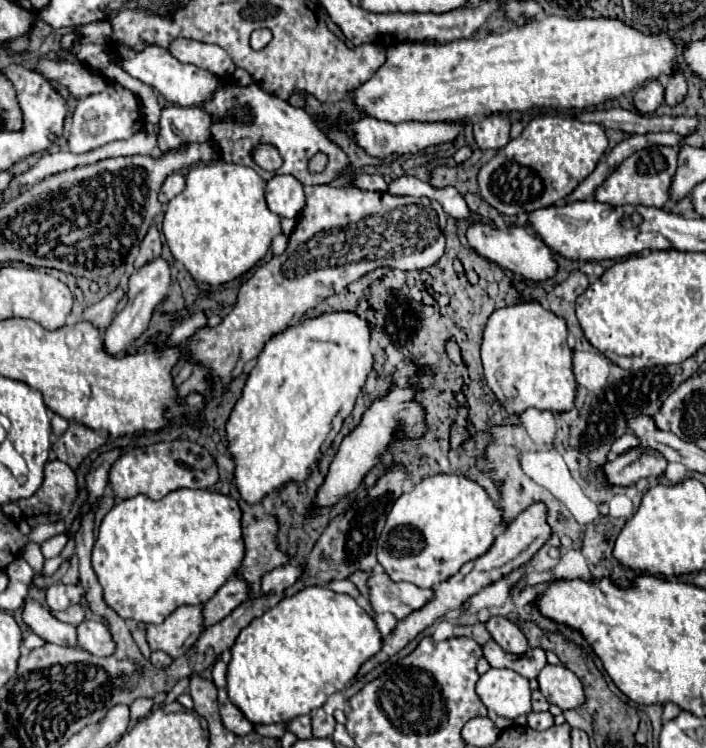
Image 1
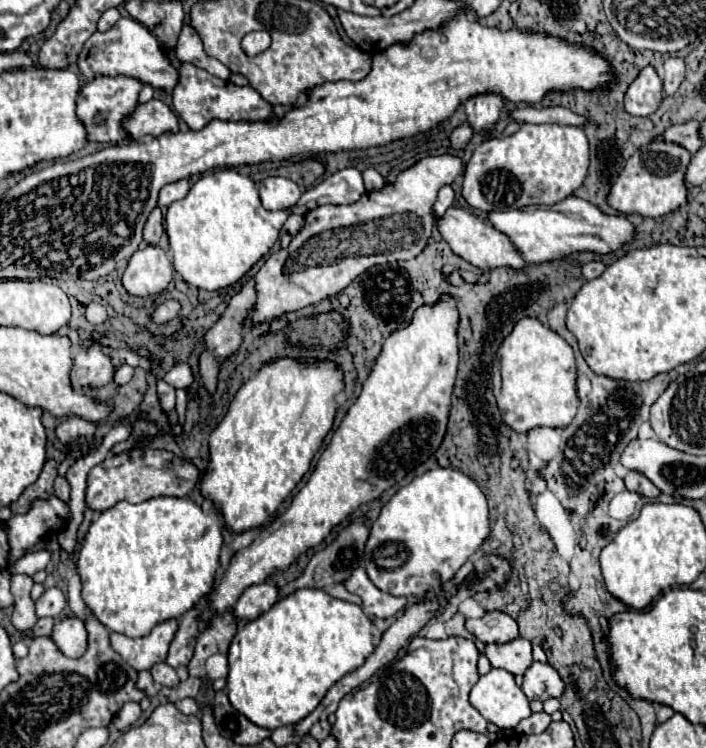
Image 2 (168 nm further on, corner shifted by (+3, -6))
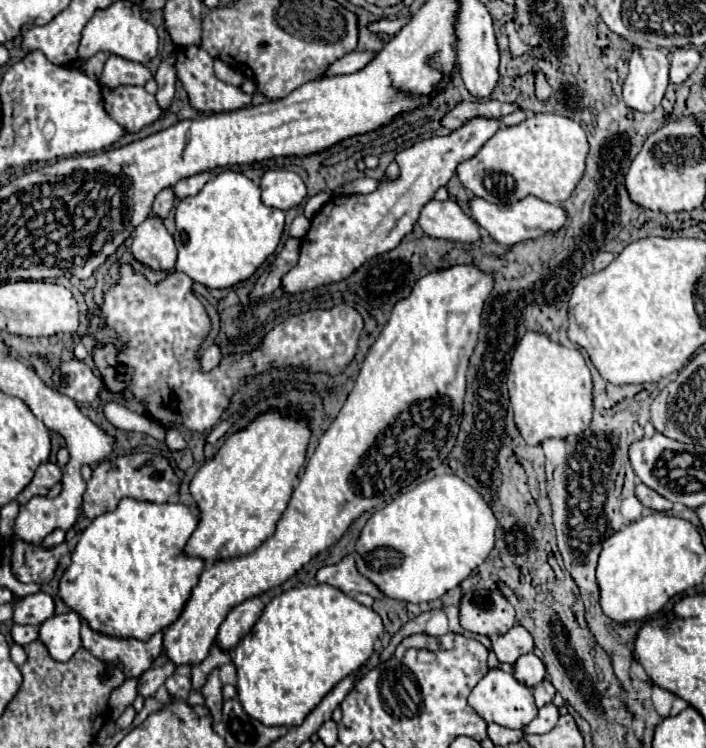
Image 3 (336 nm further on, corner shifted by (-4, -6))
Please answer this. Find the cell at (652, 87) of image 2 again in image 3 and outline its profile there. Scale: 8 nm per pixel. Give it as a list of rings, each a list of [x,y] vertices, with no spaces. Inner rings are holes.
[[[656,47],[636,49],[624,81],[624,103],[634,111],[650,113],[662,103],[668,83],[668,51]]]

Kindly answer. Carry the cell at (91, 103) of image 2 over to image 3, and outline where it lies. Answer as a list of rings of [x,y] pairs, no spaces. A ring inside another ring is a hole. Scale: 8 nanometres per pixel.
[[[110,55],[104,71],[100,75],[100,87],[106,89],[116,89],[122,85],[146,85],[146,81],[152,79],[152,73],[148,71],[146,65],[126,61],[118,55]]]

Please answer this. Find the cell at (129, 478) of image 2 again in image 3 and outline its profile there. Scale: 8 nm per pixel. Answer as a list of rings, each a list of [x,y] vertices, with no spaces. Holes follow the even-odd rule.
[[[132,453],[124,457],[104,459],[92,473],[92,479],[86,483],[82,513],[84,517],[98,517],[102,513],[112,513],[120,499],[130,497],[138,501],[152,501],[152,503],[166,503],[172,501],[180,491],[180,477],[176,475],[170,461],[162,455],[154,453]]]

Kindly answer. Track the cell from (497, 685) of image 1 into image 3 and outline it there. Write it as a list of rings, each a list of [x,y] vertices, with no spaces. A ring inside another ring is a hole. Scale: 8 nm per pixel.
[[[490,669],[488,675],[472,689],[468,703],[486,723],[498,723],[510,729],[524,729],[538,715],[532,691],[518,683],[512,673],[502,669]]]

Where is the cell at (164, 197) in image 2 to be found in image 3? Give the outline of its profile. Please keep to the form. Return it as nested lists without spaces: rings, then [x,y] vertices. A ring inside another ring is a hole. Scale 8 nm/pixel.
[[[198,173],[198,175],[192,175],[192,177],[186,177],[182,181],[178,181],[174,185],[174,193],[178,199],[184,199],[184,197],[190,197],[190,195],[196,195],[204,183],[210,179],[210,173]]]

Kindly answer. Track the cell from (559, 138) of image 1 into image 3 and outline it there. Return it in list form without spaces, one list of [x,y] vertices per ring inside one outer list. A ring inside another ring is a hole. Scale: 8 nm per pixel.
[[[534,113],[520,125],[500,127],[472,159],[458,165],[456,173],[468,191],[488,203],[516,203],[528,195],[562,203],[584,177],[586,155],[588,141],[580,123],[560,115]]]

